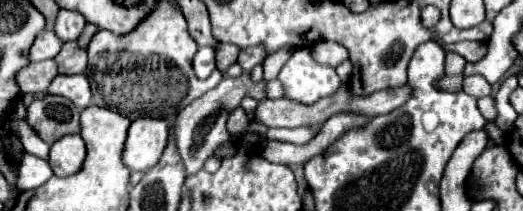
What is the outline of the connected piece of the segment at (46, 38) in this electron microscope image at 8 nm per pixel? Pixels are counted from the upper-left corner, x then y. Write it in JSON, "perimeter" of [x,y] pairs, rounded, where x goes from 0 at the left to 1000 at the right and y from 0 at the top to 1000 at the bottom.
{"perimeter":[[[92,123],[84,133],[84,152],[76,152],[76,171],[69,180],[69,199],[61,209],[61,246],[57,246],[57,294],[76,294],[76,284],[96,284],[96,275],[107,275],[115,227],[119,227],[119,190],[103,161],[103,133],[99,152],[92,142]]]}

